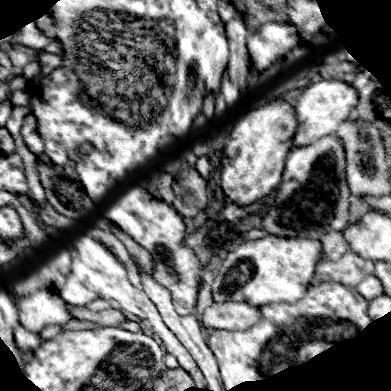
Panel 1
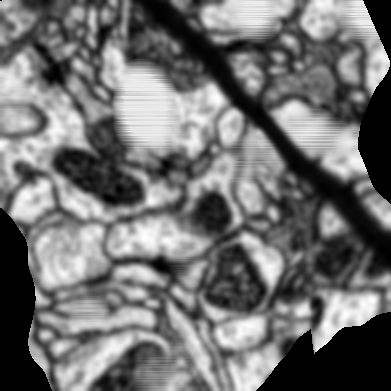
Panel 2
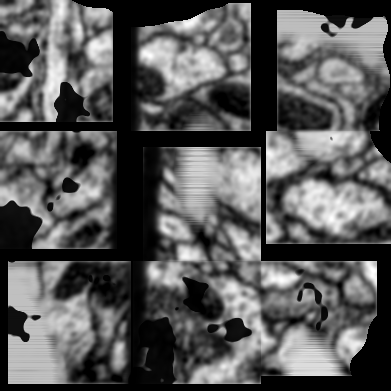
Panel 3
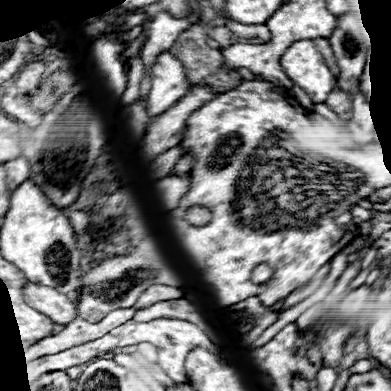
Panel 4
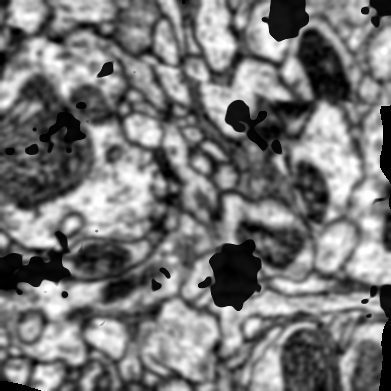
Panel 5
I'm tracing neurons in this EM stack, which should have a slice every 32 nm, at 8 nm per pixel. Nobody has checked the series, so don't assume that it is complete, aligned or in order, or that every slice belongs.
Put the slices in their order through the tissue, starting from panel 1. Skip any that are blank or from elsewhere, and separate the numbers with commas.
1, 4, 5, 3, 2

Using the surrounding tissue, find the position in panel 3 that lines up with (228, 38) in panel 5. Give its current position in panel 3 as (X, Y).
(318, 185)

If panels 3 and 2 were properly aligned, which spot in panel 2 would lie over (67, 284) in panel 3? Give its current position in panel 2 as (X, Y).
(75, 167)

